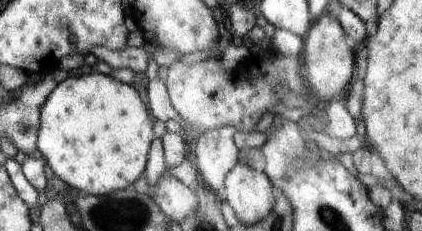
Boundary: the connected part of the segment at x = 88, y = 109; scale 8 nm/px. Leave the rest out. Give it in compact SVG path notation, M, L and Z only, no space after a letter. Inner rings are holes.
M93 70L55 86L40 114L37 149L68 187L105 196L133 186L143 176L154 139L152 120L137 90Z

